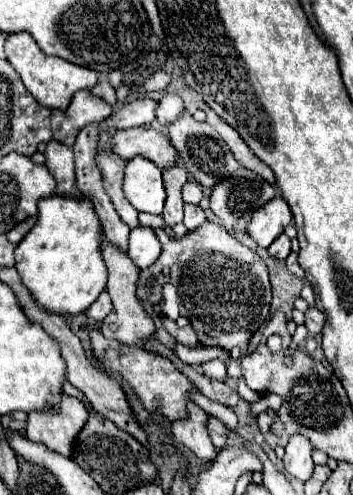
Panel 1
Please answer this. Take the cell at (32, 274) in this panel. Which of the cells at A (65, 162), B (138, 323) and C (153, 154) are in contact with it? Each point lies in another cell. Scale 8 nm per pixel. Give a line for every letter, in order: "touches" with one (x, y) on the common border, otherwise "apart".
A: touches (64, 195)
B: touches (103, 261)
C: apart

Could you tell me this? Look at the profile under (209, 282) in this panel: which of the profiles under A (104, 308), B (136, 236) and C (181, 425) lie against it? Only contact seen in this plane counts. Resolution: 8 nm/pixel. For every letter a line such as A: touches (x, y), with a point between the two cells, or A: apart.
A: apart
B: touches (160, 249)
C: apart

